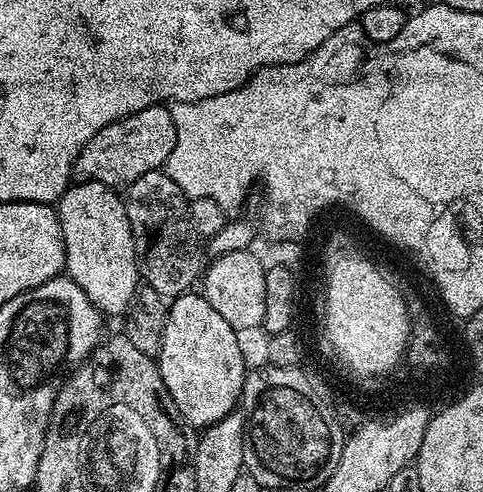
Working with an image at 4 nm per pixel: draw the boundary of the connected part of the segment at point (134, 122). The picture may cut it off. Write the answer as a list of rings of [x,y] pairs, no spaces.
[[[163,103],[151,104],[146,110],[138,110],[126,118],[122,118],[118,122],[110,122],[110,126],[98,130],[98,134],[94,134],[94,138],[90,138],[78,154],[76,164],[72,167],[72,175],[77,181],[93,180],[117,190],[124,190],[138,178],[142,178],[142,174],[163,169],[170,158],[170,150],[174,150],[175,141],[176,131],[171,107],[165,106]]]

